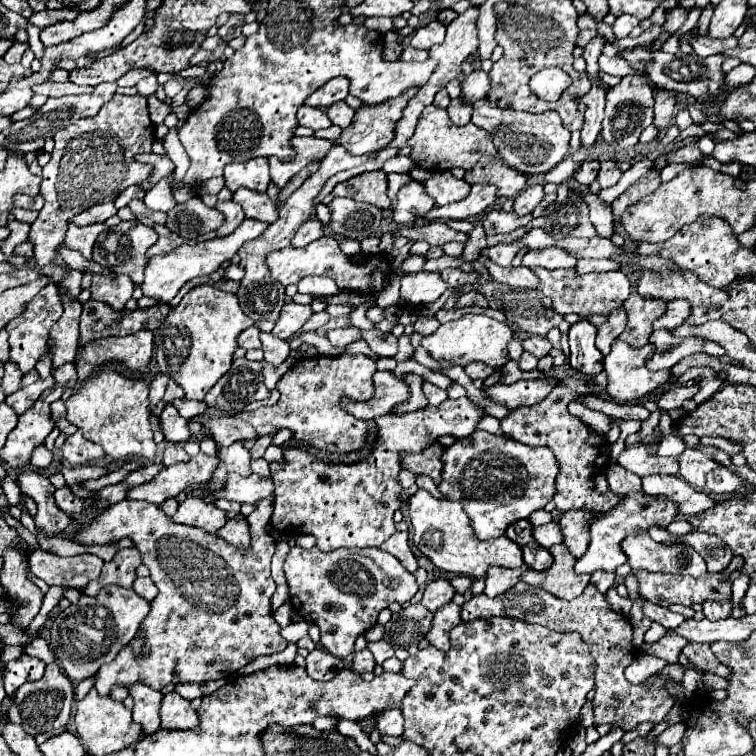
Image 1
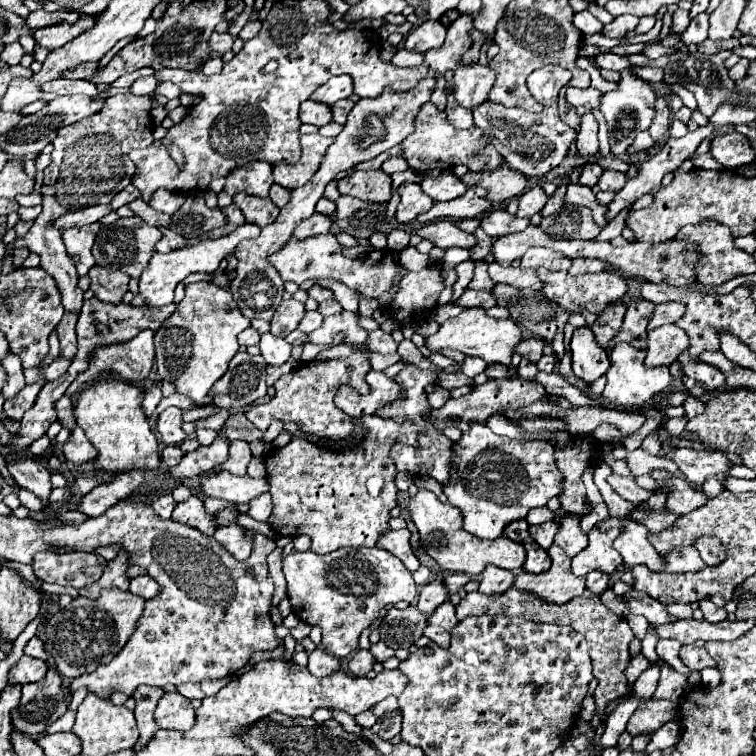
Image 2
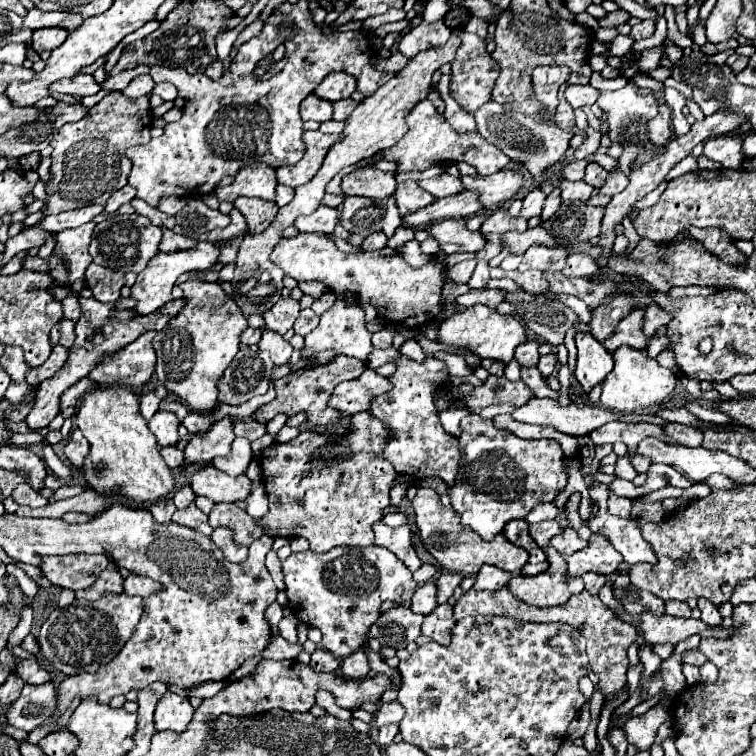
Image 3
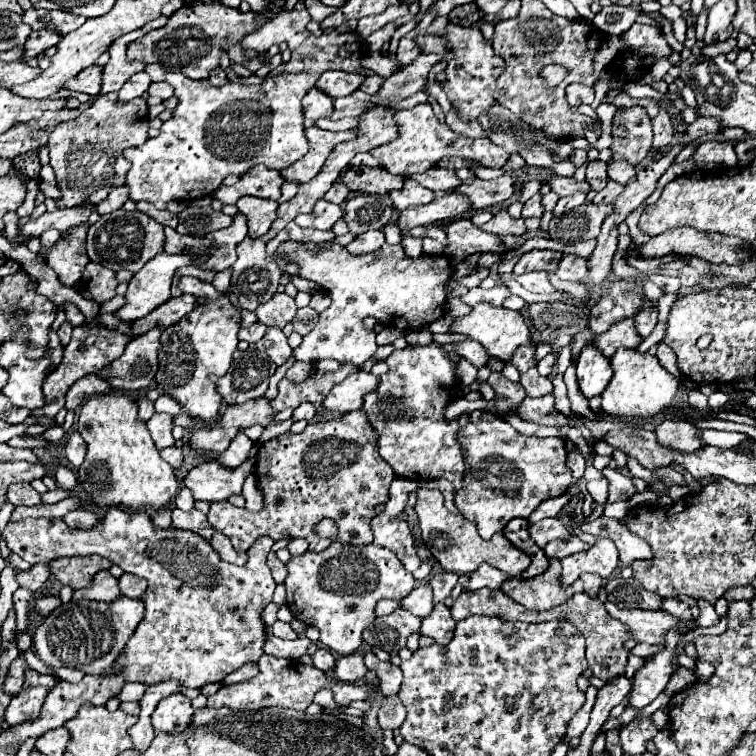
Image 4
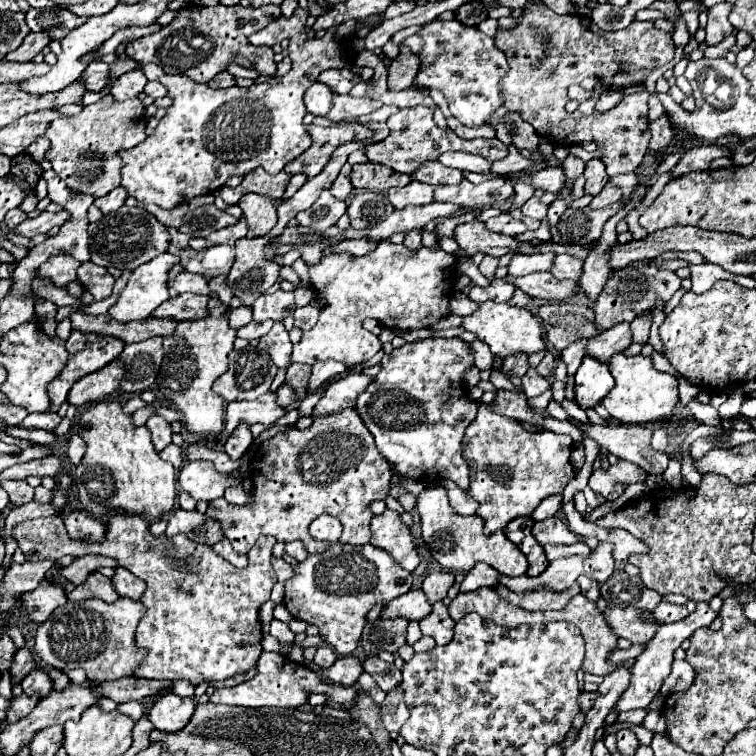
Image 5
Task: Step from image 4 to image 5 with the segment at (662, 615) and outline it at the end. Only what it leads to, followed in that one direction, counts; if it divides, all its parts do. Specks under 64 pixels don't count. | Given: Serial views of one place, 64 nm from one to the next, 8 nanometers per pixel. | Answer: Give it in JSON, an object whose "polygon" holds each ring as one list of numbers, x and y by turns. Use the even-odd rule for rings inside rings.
{"polygon":[[606,608,606,622,618,636,628,638,632,644,644,644,656,632,658,622,652,618,648,622,640,620,640,610,636,608]]}

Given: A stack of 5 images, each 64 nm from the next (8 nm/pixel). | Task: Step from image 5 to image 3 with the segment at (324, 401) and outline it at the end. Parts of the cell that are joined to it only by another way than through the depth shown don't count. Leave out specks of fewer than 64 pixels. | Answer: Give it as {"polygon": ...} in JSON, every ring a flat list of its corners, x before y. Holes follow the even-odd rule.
{"polygon":[[366,368,358,380,342,382,334,388,330,396,330,406,346,416,354,416,356,412,370,410,370,400,388,392,392,386,386,378,378,376,372,368]]}

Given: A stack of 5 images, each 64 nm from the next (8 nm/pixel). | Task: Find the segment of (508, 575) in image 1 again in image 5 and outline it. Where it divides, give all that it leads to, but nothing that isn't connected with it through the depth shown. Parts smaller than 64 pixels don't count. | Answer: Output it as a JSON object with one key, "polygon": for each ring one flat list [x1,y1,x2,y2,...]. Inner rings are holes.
{"polygon":[[480,562,470,572,466,572,466,576,460,584,460,592,472,592,472,590,482,588,482,586,494,586,498,582,498,576,500,574,494,568]]}

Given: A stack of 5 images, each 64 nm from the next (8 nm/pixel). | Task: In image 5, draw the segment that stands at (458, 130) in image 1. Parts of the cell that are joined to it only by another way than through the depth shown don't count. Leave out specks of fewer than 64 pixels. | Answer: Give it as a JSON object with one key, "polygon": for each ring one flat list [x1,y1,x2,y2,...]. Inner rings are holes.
{"polygon":[[426,106,402,108,398,114,390,116,386,124,390,128,388,138,374,142,374,144,366,144,362,150,364,150,364,154,368,156,370,162,386,164,386,166,394,168,396,172,404,172,404,174,412,174,420,166,420,162,436,160,442,152,448,152,448,150,462,150,462,152,470,152,470,154,480,154,480,156,488,158,490,162,502,160,508,154,506,144,502,144,498,138,462,140,452,130,440,130,432,120,430,108,426,108]]}

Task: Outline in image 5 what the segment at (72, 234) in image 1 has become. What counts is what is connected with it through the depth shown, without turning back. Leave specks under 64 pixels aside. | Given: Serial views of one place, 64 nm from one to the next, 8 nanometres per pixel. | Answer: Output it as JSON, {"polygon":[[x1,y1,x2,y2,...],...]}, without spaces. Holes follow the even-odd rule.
{"polygon":[[58,254,58,256,50,256,48,262,44,262,38,270,36,276,40,280,52,282,54,286,66,286,70,280,76,278,76,268,80,266,78,260,74,260,68,254]]}

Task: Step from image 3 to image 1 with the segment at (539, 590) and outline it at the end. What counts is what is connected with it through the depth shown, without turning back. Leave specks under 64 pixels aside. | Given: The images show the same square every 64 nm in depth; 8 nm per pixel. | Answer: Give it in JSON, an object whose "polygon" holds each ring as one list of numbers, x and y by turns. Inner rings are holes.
{"polygon":[[554,544,554,548,550,548,550,554,552,554,554,562,548,570,544,570,544,572,526,570,522,574,522,580,530,586,538,586,538,588,550,592,552,596,556,596,560,600,574,600,576,596,580,596,584,592,590,576,574,574,576,558,568,552,568,548,564,544]]}

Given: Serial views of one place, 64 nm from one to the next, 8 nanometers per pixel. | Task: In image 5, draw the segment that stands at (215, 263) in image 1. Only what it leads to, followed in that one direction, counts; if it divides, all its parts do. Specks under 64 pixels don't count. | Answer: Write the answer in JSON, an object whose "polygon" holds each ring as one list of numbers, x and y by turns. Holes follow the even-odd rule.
{"polygon":[[172,254,156,256,154,260,138,266,126,288,120,292,116,304,108,310,110,318,116,322,132,322,132,320,146,320,152,312,168,300,168,270,176,264,178,258]]}

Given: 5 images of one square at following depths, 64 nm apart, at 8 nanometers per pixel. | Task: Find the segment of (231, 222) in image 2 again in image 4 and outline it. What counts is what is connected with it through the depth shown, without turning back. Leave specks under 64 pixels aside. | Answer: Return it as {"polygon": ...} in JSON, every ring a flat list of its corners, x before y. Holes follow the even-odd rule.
{"polygon":[[240,212,234,216,232,226,210,232,204,238,186,238,182,234,178,234,172,228,166,228,166,244,164,244,164,252,168,254,182,254,182,252,190,252,190,254,208,254,208,260,204,264,198,264,200,270,214,270,214,272,222,272,226,268,230,268,236,260,236,244,246,238,248,234,248,226,246,226,246,216,242,216]]}

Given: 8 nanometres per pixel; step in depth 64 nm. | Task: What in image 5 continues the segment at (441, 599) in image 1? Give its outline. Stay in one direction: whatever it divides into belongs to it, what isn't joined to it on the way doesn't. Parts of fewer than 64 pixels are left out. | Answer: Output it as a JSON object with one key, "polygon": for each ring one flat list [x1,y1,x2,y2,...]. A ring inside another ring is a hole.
{"polygon":[[414,588,390,602,384,604,380,618,398,618,398,616,406,616,410,620,422,620,428,612,430,612,430,604,424,596,424,592,420,588]]}

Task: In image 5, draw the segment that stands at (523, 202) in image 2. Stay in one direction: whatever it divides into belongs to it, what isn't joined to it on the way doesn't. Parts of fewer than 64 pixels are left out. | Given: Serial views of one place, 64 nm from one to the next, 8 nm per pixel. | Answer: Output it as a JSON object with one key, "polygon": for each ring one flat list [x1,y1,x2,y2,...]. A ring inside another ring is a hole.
{"polygon":[[532,196,532,198,522,206,522,214,524,214,524,216,530,216,530,218,536,218,536,220,544,220,544,218,546,218,546,210,548,210,548,206,542,204,536,196]]}

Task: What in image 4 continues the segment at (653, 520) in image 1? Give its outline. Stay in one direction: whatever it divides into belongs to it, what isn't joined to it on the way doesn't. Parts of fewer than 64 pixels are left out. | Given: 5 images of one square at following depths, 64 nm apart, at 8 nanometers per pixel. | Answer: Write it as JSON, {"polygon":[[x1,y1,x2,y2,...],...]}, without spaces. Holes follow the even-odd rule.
{"polygon":[[598,538,588,552,580,552,560,560,560,566,562,566,560,584,568,586,574,580,578,580,578,576,584,572,592,572,592,574,598,574,600,578,608,578,612,576,618,561,618,551,613,541]]}

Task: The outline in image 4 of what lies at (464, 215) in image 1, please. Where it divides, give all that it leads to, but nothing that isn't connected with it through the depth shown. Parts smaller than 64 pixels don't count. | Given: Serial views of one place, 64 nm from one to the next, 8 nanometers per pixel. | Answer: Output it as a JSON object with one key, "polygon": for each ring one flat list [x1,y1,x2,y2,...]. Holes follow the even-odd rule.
{"polygon":[[444,194,434,198,426,206,406,208,406,212,400,212,396,226,400,230,412,230,416,226,428,226,428,224,454,220,466,212,470,212,470,202,462,194]]}

